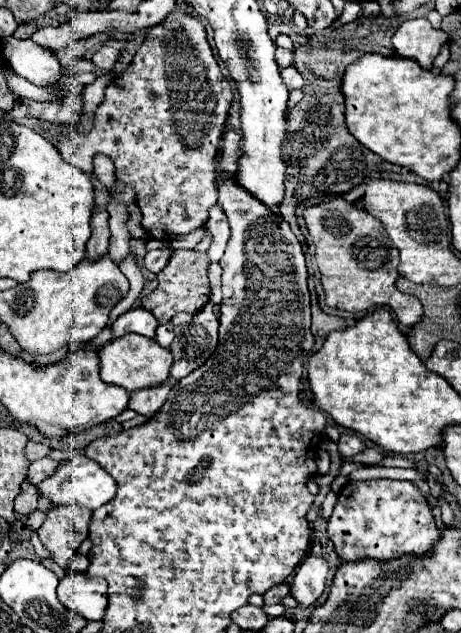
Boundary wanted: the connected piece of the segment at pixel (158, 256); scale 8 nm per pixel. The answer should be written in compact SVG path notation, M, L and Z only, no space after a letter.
M153 248L153 250L149 250L149 252L145 254L145 258L143 258L143 268L149 270L149 272L153 272L153 274L157 274L159 270L163 270L163 266L165 266L167 260L169 260L169 256L171 256L169 250Z

